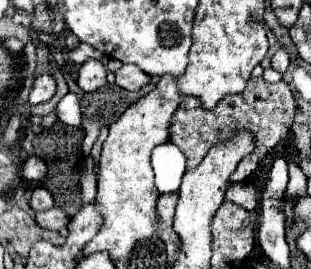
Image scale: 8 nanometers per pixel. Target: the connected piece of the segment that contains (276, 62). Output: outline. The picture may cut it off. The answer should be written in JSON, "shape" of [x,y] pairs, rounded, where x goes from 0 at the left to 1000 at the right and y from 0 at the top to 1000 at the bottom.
{"shape":[[[900,178],[900,186],[881,201],[881,216],[875,216],[875,253],[894,260],[894,268],[920,268],[926,238],[932,238],[932,201],[926,201],[913,178]]]}

